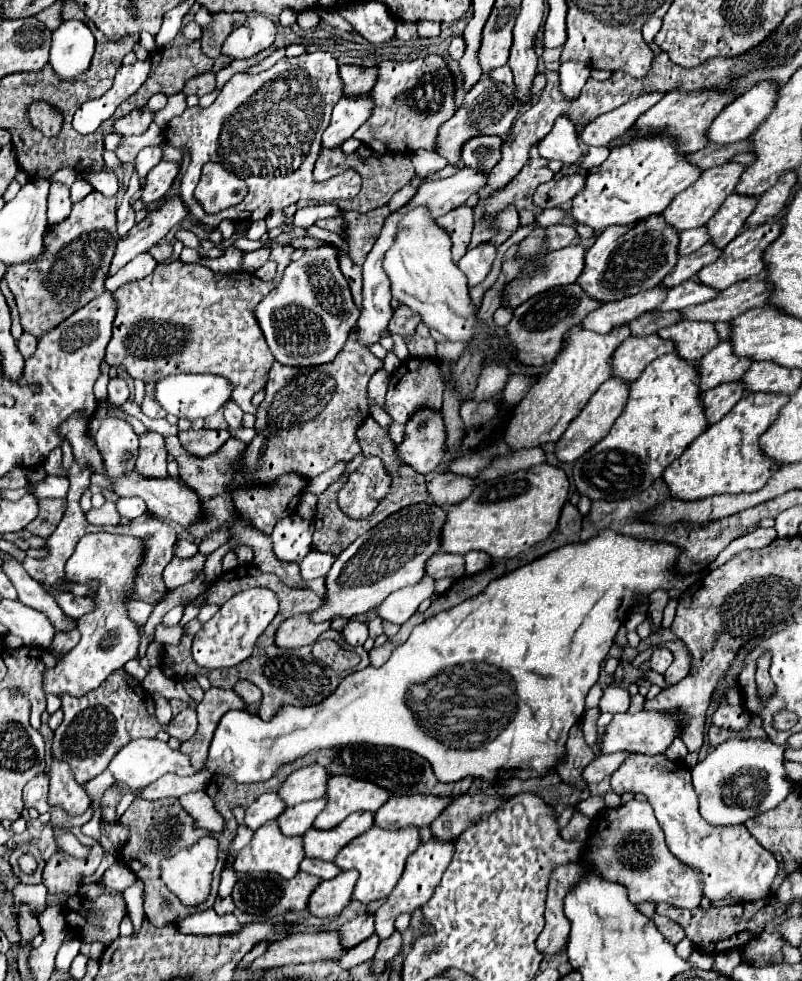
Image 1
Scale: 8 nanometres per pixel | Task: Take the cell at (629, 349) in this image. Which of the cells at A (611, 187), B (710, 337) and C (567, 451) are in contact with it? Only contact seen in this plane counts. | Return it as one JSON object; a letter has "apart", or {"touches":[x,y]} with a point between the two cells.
{"A":"apart","B":{"touches":[667,340]},"C":{"touches":[620,379]}}

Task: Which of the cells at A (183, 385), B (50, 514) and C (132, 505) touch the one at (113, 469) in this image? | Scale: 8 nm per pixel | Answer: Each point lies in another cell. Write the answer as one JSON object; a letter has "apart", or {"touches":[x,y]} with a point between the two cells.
{"A":"apart","B":"apart","C":"apart"}

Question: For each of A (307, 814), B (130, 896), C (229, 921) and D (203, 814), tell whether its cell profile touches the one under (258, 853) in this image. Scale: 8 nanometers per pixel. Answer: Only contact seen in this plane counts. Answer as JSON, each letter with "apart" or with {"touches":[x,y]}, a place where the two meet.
{"A":{"touches":[283,833]},"B":"apart","C":"apart","D":"apart"}

